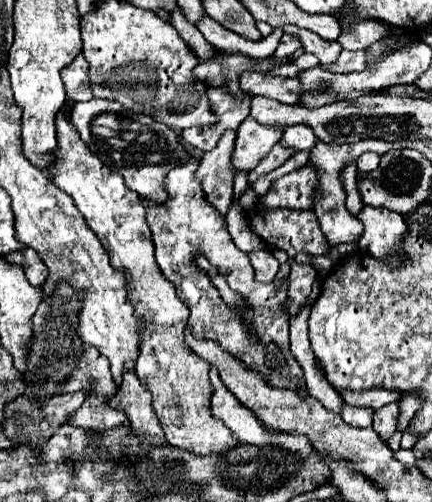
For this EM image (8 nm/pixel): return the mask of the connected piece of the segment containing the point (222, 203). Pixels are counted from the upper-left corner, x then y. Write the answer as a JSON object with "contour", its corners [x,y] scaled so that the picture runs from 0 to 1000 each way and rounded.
{"contour":[[[525,259],[502,291],[470,307],[465,327],[451,343],[470,367],[479,394],[516,430],[539,402],[544,339],[535,339],[535,291],[544,291],[544,259]]]}

